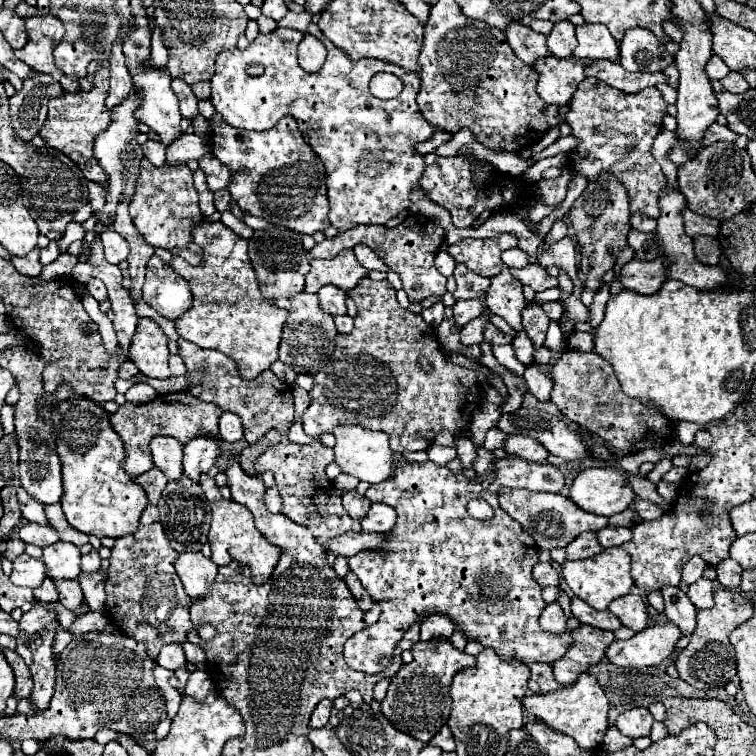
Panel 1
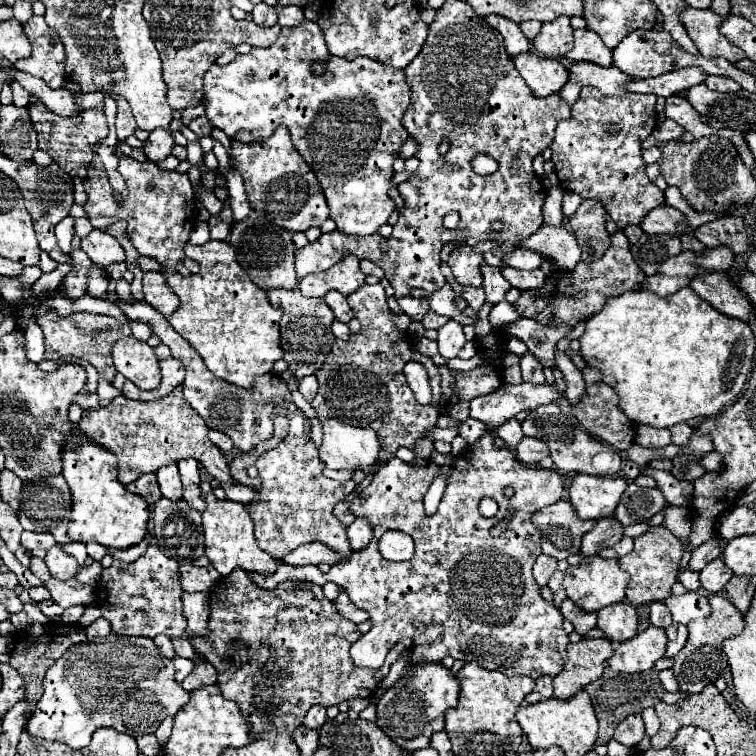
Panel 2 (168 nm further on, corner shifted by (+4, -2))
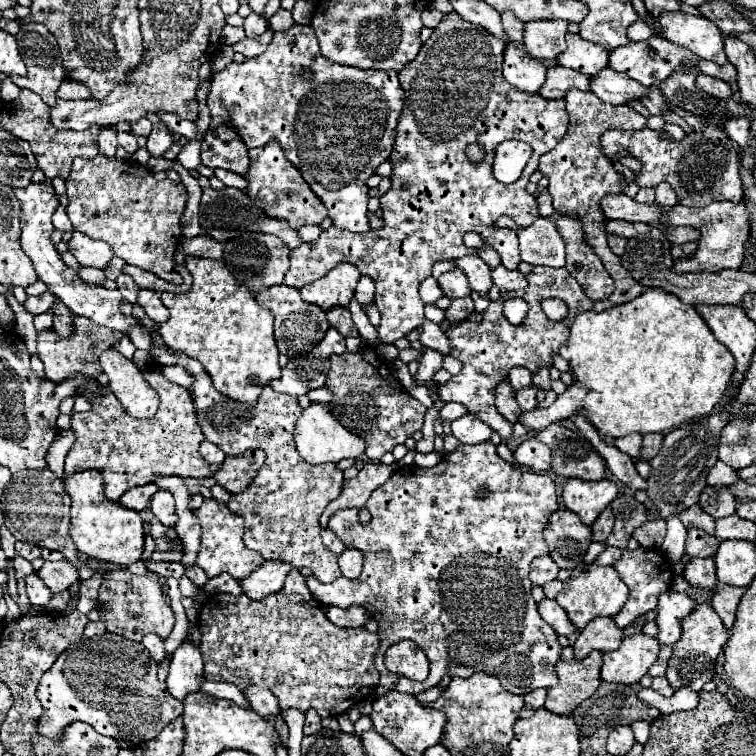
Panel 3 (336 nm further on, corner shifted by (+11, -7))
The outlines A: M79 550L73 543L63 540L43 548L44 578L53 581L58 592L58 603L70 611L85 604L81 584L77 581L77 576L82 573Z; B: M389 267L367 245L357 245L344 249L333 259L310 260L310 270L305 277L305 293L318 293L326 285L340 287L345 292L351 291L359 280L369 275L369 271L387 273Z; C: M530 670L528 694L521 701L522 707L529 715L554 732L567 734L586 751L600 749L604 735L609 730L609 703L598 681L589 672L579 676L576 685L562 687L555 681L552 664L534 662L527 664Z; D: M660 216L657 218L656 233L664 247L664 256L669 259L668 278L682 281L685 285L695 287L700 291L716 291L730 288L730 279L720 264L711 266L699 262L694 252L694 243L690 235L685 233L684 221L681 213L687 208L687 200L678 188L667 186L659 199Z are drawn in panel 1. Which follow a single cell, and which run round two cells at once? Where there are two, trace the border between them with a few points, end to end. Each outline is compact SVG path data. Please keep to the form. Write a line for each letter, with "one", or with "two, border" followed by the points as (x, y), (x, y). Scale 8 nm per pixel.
A: two, border (46, 570), (55, 578), (74, 578), (76, 580)
B: two, border (352, 248), (354, 257), (369, 270)
C: two, border (561, 685), (558, 689), (543, 694), (529, 693)
D: one

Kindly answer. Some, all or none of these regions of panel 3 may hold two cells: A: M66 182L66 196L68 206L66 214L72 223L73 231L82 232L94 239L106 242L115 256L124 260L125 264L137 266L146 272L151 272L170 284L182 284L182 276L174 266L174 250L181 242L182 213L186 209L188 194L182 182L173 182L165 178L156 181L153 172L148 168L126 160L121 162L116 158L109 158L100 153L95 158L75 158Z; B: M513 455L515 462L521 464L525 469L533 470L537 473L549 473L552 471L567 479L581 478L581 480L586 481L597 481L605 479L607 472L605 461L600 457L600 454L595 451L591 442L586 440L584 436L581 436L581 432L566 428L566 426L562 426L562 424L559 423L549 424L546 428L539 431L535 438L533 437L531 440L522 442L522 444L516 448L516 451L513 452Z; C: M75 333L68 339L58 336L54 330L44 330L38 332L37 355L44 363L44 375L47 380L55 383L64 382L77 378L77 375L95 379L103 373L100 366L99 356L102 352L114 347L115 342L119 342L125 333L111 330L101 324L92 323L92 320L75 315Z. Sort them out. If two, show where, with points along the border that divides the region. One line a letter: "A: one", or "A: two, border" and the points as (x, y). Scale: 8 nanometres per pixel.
A: one
B: two, border (534, 438), (539, 439), (551, 451), (551, 470)
C: one

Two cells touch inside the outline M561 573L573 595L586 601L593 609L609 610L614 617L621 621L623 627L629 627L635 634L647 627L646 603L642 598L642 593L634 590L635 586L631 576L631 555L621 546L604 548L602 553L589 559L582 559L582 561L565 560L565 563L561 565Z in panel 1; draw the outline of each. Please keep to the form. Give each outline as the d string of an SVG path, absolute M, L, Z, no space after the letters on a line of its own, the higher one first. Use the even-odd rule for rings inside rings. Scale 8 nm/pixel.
M621 546L604 548L602 553L589 559L582 559L582 561L565 560L565 563L561 565L561 573L573 595L586 601L597 611L608 610L611 601L635 589L631 576L631 555Z
M637 590L611 601L608 610L621 621L623 627L629 627L635 634L647 627L647 606L642 593Z

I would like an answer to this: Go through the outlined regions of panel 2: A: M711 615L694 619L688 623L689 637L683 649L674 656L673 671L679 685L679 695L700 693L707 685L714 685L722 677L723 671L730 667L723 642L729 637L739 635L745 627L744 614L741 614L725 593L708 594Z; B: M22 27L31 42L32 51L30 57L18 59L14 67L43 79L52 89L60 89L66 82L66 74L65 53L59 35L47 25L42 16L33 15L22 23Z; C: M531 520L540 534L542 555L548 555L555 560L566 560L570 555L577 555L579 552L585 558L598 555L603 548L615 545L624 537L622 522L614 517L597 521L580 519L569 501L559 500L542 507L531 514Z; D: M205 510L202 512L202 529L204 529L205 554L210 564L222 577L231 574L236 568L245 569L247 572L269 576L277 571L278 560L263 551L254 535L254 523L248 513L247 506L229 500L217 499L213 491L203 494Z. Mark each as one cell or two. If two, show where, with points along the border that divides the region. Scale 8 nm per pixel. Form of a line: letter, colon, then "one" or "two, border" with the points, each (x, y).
A: one
B: one
C: two, border (596, 521), (582, 536), (580, 551)
D: one

